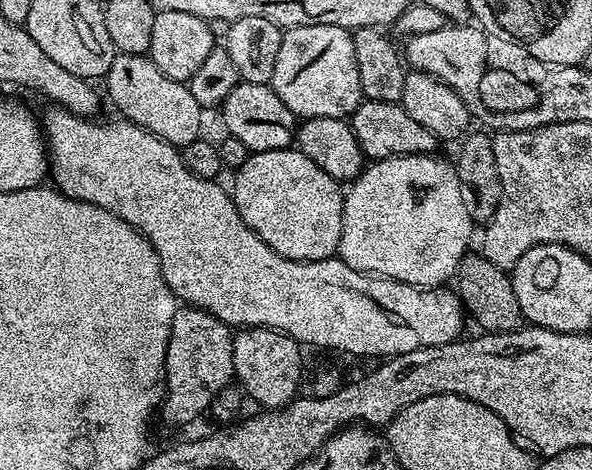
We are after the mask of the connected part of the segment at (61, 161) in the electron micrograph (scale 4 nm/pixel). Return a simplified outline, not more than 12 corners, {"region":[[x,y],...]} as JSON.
{"region":[[42,116],[50,181],[180,303],[363,358],[464,333],[454,289],[273,252],[132,122]]}

